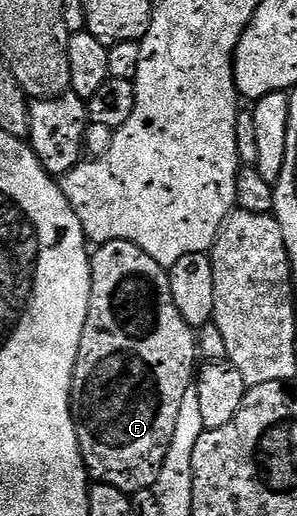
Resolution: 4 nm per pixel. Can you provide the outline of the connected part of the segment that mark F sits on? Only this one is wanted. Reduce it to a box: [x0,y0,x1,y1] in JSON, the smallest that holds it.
[73,240,197,496]

